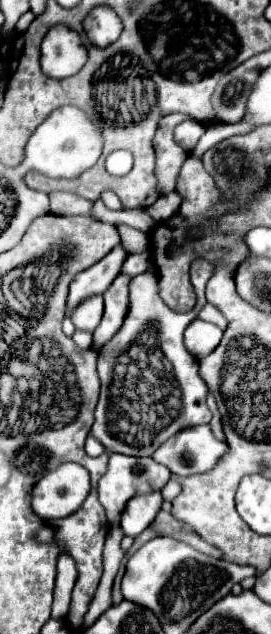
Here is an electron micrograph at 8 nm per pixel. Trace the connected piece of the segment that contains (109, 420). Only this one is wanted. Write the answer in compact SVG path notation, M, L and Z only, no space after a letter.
M202 264L198 268L202 270L200 274L194 272L196 306L188 312L174 312L160 300L158 288L156 288L158 284L156 274L144 272L130 280L130 308L128 308L124 326L98 352L98 374L102 380L102 390L100 390L100 400L96 406L96 422L92 426L92 436L100 440L108 452L118 452L126 456L152 456L152 452L176 432L190 426L208 424L212 418L206 406L208 388L198 374L198 360L184 348L184 342L182 342L184 328L196 318L198 310L206 304L204 288L206 288L206 282L212 278L210 264Z

